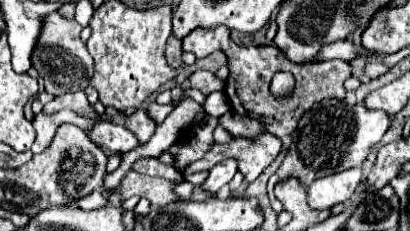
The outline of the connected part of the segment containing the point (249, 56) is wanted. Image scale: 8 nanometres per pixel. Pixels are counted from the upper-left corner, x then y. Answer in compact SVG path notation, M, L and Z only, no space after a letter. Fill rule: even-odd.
M214 28L214 30L194 30L188 38L182 42L182 50L192 52L196 58L204 58L214 52L222 50L228 56L228 70L230 76L226 80L226 88L234 86L234 94L238 96L238 102L246 110L246 116L256 118L266 126L266 132L282 138L294 132L298 120L306 110L312 108L312 104L324 100L324 98L338 98L342 100L346 96L344 80L352 74L352 66L344 60L326 60L316 64L292 64L286 60L286 56L276 46L238 46L230 40L230 32L226 28ZM276 72L290 72L296 80L294 94L290 98L274 98L268 88Z

